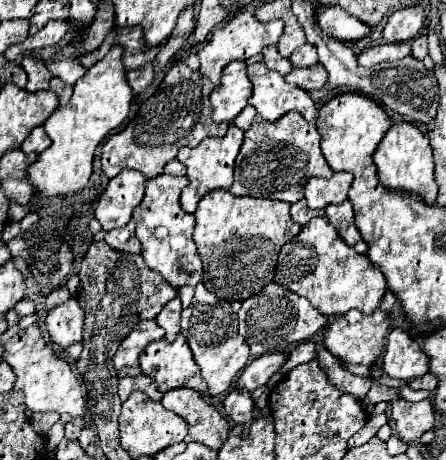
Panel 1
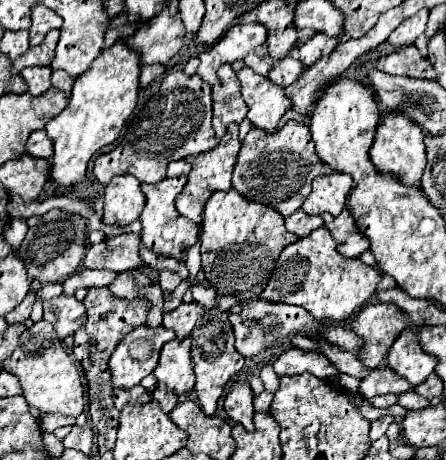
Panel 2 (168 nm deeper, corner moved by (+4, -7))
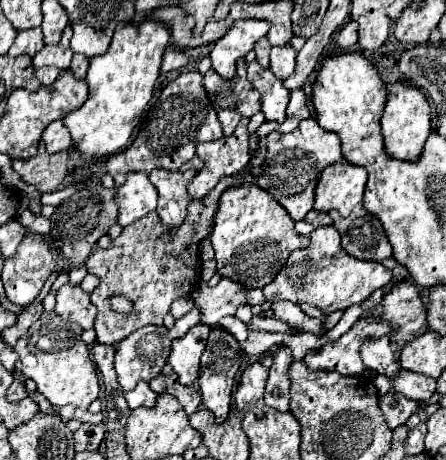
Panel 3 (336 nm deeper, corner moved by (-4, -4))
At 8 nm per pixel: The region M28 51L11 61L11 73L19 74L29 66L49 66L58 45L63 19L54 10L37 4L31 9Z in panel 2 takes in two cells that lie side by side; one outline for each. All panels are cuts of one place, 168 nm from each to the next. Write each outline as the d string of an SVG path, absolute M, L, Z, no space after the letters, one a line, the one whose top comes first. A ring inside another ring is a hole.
M37 4L31 9L32 22L29 29L30 47L38 46L44 41L48 31L62 27L63 19L54 10L47 6Z
M59 29L48 31L44 41L38 46L28 48L28 51L11 61L11 73L19 74L29 66L49 66L55 55L56 45L60 37Z

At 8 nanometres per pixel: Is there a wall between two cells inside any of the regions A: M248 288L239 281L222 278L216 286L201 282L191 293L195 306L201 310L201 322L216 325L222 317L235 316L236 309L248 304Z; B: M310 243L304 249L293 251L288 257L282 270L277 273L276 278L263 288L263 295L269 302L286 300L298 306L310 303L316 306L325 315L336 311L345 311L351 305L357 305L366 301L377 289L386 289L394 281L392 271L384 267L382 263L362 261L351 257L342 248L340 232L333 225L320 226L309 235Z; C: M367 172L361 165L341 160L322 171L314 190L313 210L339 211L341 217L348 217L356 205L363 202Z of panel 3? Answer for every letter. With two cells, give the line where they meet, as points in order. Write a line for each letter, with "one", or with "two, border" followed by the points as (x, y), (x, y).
A: one
B: one
C: one

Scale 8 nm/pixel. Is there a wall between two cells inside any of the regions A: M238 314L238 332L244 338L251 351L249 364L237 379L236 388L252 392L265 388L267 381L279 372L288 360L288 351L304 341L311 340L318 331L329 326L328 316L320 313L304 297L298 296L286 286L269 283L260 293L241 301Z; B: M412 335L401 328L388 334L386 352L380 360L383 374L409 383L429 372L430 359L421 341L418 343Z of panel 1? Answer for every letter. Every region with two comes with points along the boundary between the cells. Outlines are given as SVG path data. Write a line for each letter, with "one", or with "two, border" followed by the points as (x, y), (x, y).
A: two, border (287, 351), (281, 350), (279, 352), (264, 353), (250, 360)
B: one

